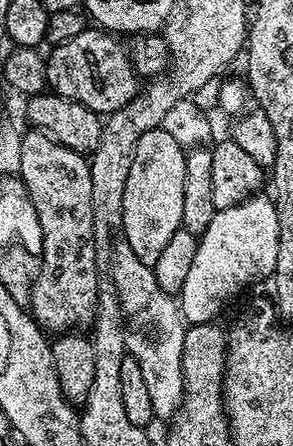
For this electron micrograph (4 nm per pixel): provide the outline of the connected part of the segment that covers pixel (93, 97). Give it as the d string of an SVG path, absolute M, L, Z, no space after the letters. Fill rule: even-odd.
M87 29L72 41L53 44L46 60L46 86L53 94L88 105L103 117L129 103L140 90L140 76L134 70L129 50L117 43L113 34L102 29Z

